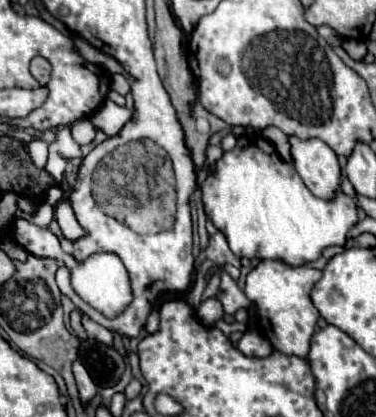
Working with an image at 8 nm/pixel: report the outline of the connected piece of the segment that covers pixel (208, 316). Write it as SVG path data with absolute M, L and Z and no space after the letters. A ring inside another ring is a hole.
M210 298L210 300L204 300L200 304L196 314L198 314L198 318L204 326L214 326L224 316L224 310L222 310L222 304L216 298Z

